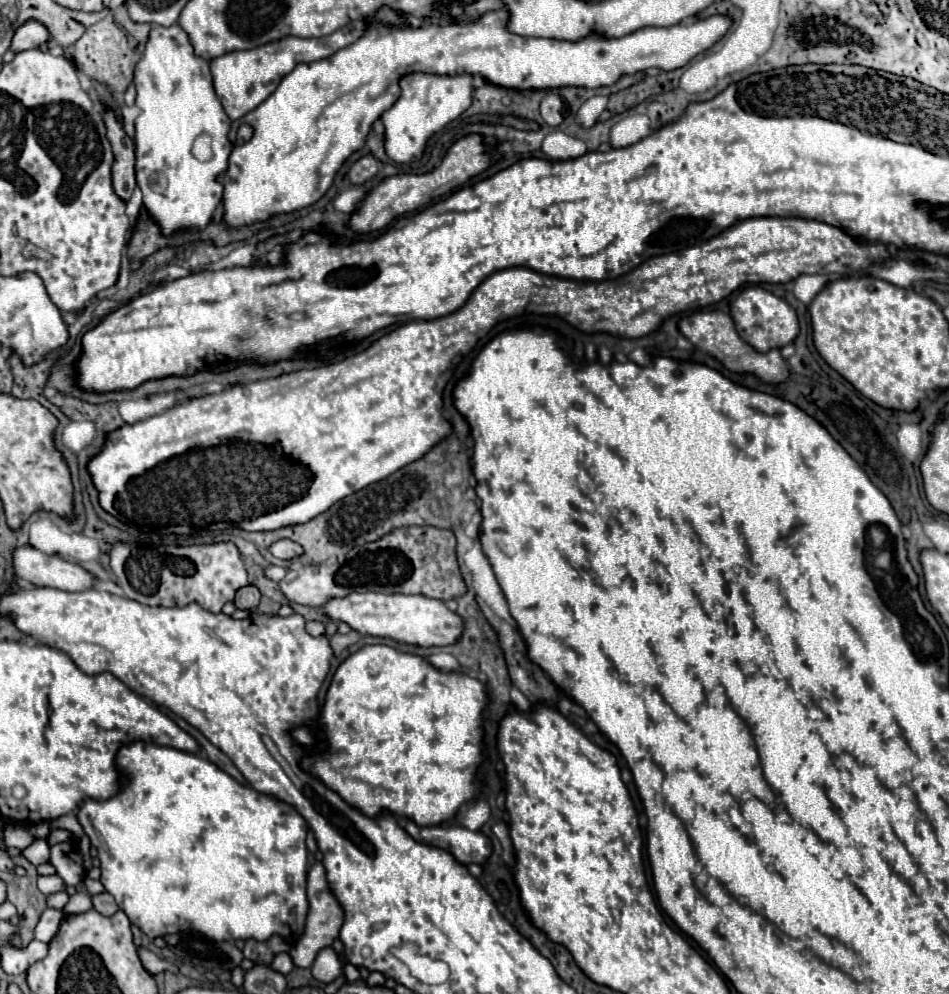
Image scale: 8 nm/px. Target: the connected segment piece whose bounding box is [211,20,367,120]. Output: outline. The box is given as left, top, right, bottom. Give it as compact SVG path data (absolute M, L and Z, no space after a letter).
M355 20L349 22L345 28L335 30L333 34L325 38L295 38L287 36L283 40L253 48L253 50L239 50L239 52L229 52L223 54L215 60L211 60L211 74L213 74L213 84L215 92L219 96L219 102L227 116L231 120L243 118L247 112L255 110L263 100L267 100L279 86L279 82L301 62L315 62L329 58L337 50L357 42L363 34L367 32L367 22L365 20Z

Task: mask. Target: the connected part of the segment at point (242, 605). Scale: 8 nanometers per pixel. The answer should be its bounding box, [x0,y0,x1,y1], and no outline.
[235,586,261,612]

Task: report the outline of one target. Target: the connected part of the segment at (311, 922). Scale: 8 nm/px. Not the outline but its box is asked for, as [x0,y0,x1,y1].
[291,862,343,968]

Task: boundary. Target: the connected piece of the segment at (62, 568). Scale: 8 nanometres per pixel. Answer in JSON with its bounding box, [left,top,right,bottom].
[13,546,93,592]

